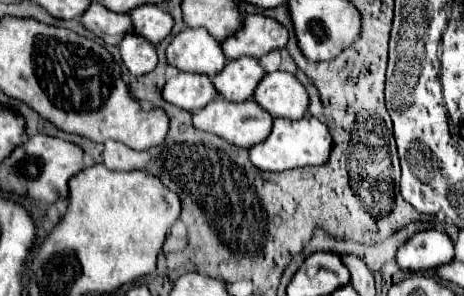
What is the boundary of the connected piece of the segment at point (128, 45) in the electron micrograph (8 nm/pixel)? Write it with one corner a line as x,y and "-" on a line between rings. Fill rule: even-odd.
127,34
119,44
119,50
125,66
135,76
147,74
157,66
157,48
155,44
147,42
143,36

